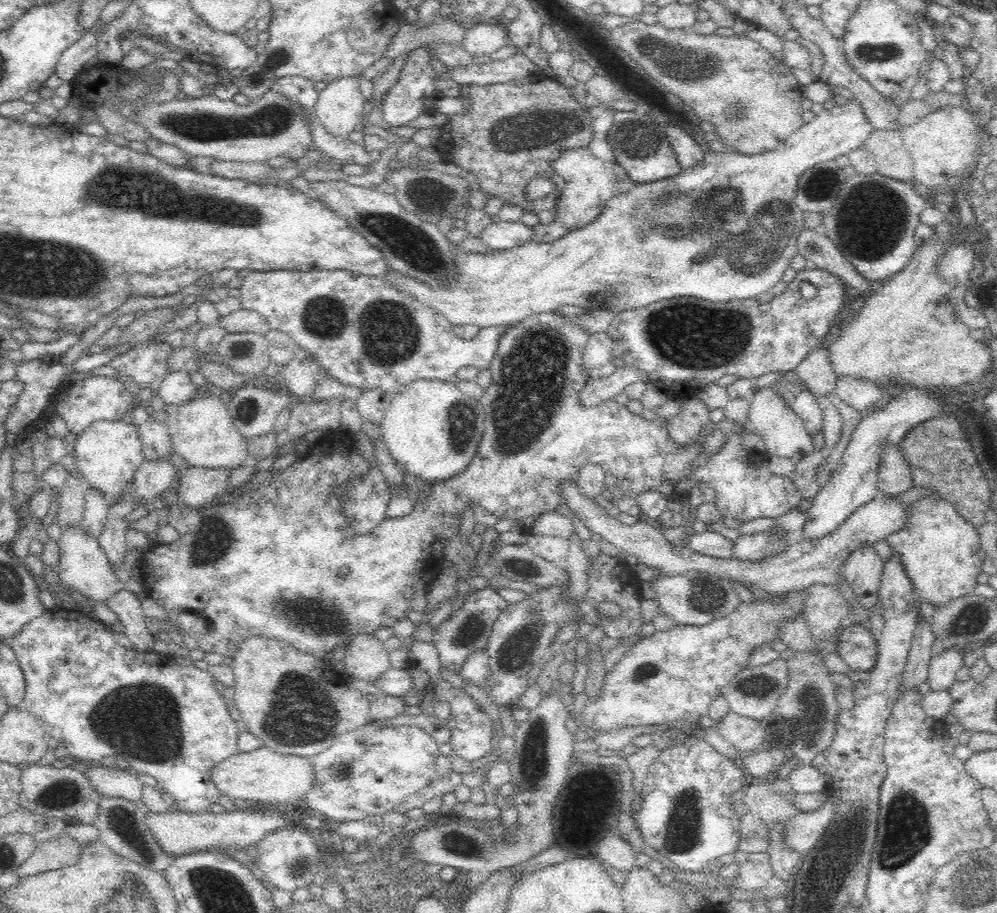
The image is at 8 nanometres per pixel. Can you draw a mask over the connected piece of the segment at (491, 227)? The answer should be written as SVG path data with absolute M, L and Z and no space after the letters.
M501 220L489 223L479 237L492 251L503 251L530 242L533 231L534 228L527 227L520 220L515 222Z

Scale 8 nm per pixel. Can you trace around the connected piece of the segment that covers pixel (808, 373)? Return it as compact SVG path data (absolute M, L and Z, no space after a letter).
M820 347L810 351L794 371L817 400L828 393L834 393L838 375L832 369L828 349Z

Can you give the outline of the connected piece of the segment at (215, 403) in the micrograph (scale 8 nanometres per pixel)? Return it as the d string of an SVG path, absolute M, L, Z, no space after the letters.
M208 394L190 402L168 409L164 418L170 446L190 467L232 469L240 466L248 456L247 438L236 429L230 418L226 397Z

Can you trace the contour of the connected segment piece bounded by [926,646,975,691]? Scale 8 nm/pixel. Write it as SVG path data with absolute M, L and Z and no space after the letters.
M967 647L962 651L951 649L930 660L926 682L929 683L932 691L947 690L952 686L952 683L956 681L958 670L963 666L965 654L974 647Z

